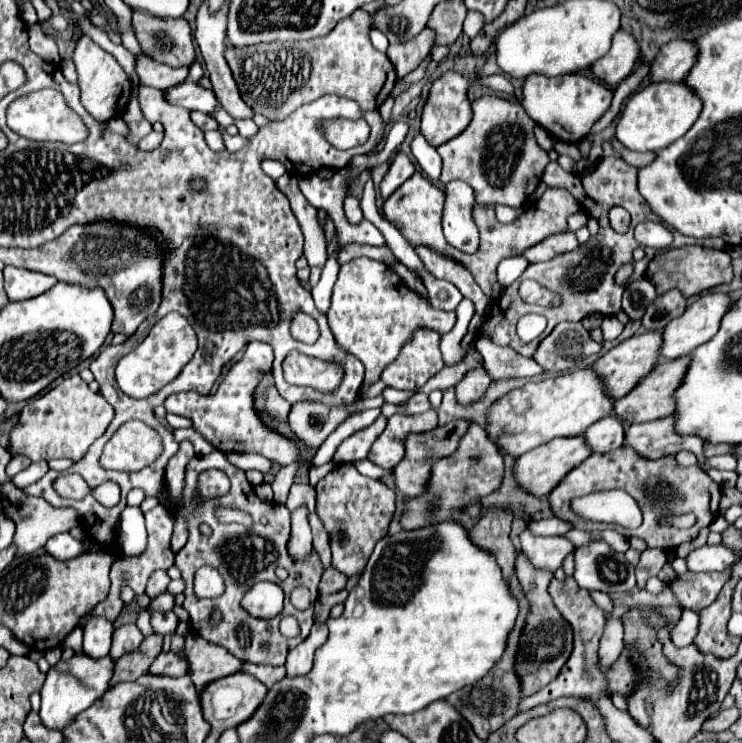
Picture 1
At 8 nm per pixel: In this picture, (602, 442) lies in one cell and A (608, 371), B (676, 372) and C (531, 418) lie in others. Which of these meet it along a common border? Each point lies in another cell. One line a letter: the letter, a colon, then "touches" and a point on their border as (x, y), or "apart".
A: apart
B: touches (620, 418)
C: touches (595, 422)

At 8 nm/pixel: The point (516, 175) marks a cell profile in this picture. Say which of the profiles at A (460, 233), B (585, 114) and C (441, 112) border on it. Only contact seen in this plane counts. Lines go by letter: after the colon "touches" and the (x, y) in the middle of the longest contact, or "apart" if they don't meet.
A: touches (467, 183)
B: touches (526, 113)
C: touches (463, 130)

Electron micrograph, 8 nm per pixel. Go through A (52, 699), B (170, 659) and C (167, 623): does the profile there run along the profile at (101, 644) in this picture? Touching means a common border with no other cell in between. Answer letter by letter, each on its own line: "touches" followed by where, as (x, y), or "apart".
A: touches (94, 657)
B: apart
C: apart

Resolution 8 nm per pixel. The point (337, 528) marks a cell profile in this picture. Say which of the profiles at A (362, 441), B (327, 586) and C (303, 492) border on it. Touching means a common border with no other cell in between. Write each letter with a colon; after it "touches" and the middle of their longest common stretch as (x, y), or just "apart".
A: touches (344, 462)
B: touches (339, 570)
C: touches (316, 499)

